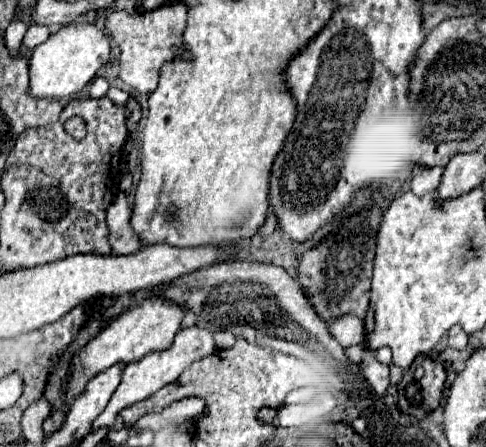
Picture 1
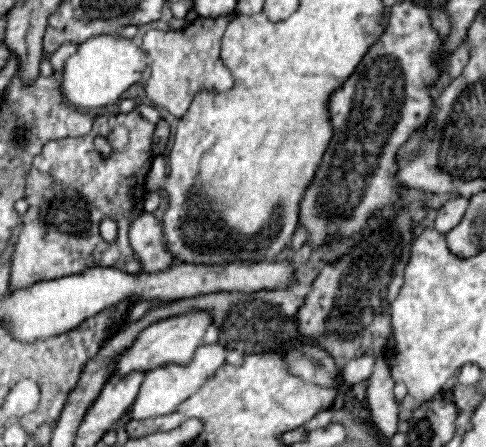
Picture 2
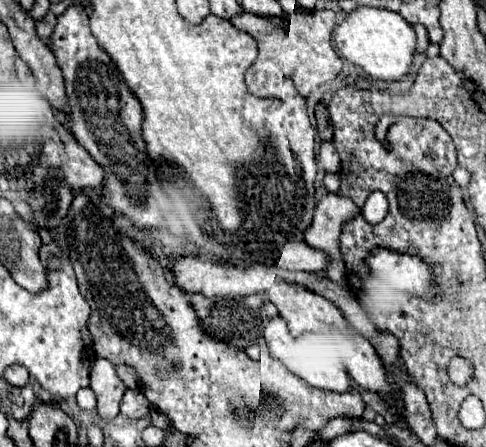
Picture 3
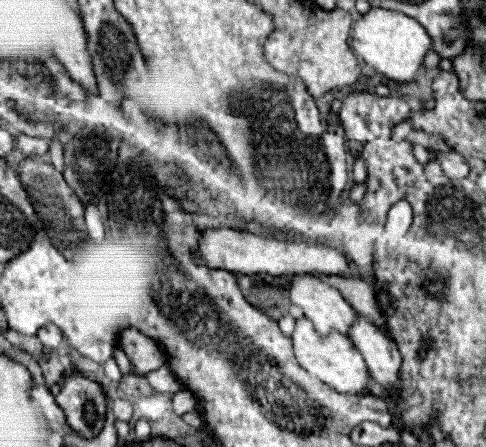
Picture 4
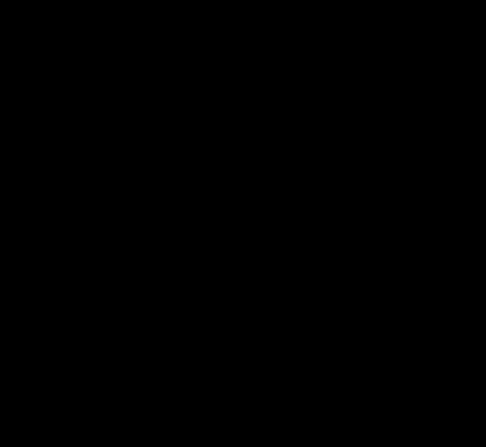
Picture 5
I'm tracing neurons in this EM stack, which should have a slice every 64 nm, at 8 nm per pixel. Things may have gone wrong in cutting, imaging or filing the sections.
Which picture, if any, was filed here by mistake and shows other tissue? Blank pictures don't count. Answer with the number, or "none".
none

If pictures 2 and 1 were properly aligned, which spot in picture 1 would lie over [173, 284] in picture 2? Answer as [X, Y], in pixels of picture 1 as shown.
[154, 265]

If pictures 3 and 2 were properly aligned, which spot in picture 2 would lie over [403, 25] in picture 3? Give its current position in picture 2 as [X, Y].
[80, 49]

